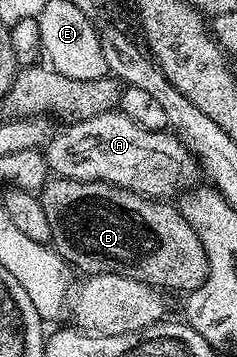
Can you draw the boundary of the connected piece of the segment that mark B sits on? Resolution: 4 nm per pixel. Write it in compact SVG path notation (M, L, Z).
M58 177L41 187L39 199L47 216L47 224L51 224L51 242L56 253L60 254L70 267L78 266L79 269L85 270L86 275L118 274L145 282L148 286L182 292L197 290L208 279L207 252L195 228L191 228L180 209L168 201L144 198L106 182L80 182Z

